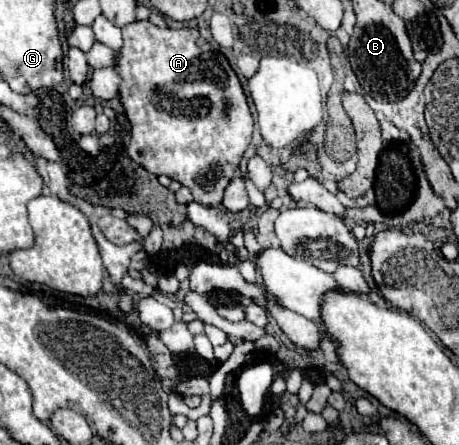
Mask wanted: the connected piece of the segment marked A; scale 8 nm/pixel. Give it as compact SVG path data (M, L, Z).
M136 21L124 27L122 33L124 47L120 53L114 53L110 47L96 41L86 57L92 69L118 63L122 75L120 97L132 125L132 139L128 145L130 159L154 175L166 175L188 187L196 203L212 207L220 205L222 193L234 177L254 129L254 119L238 75L228 59L218 49L212 49L196 29L160 29L150 21Z

